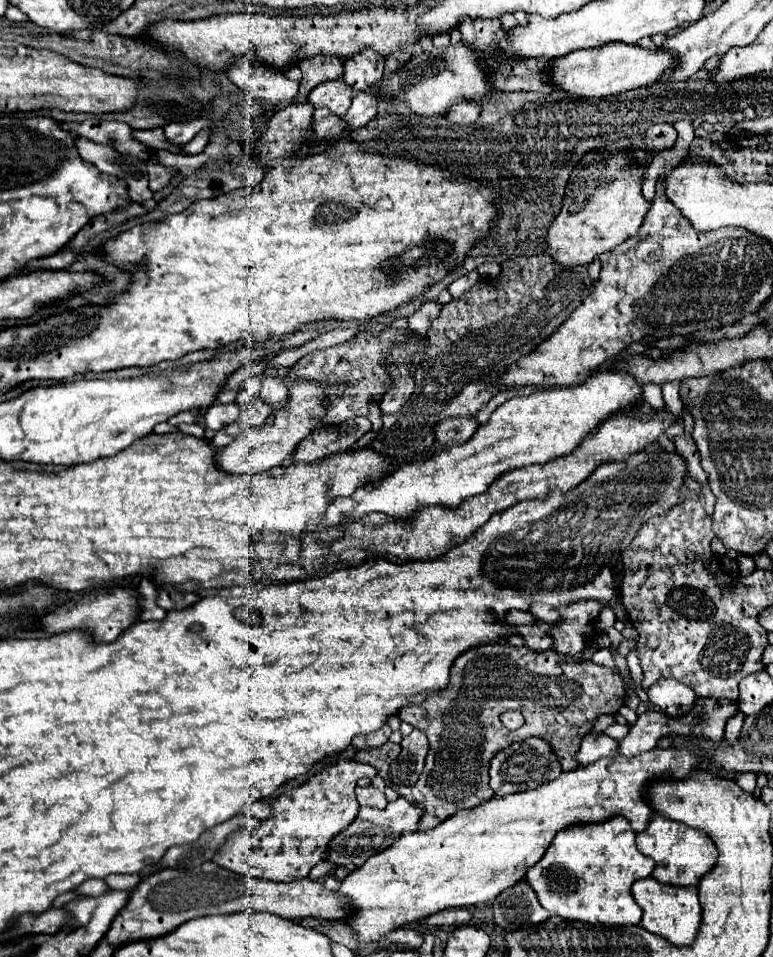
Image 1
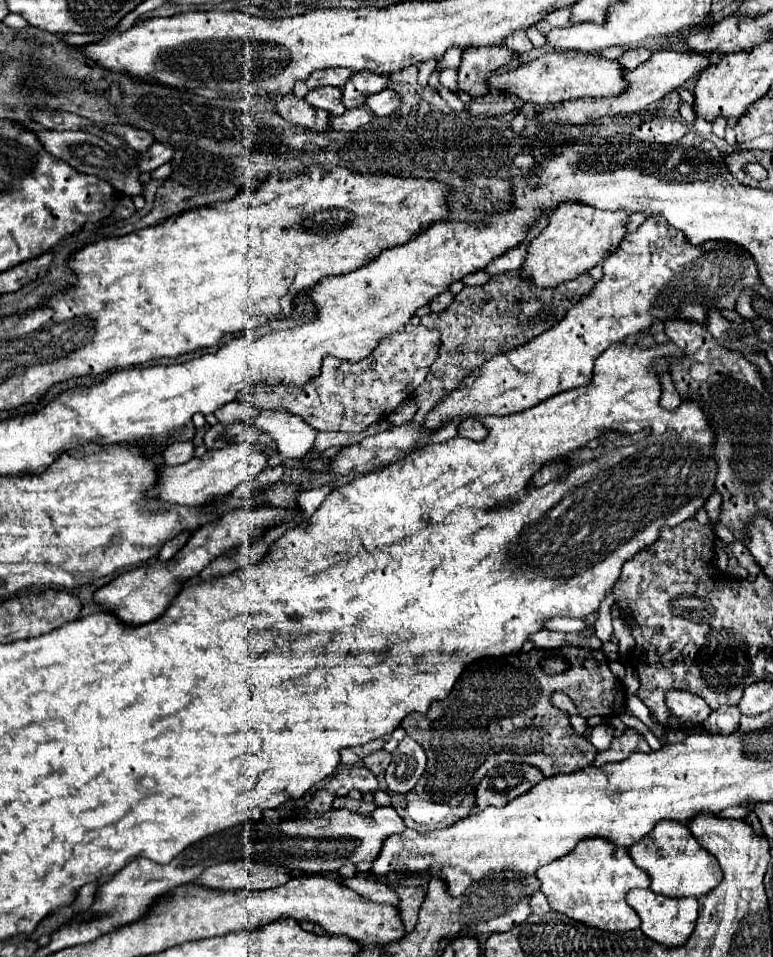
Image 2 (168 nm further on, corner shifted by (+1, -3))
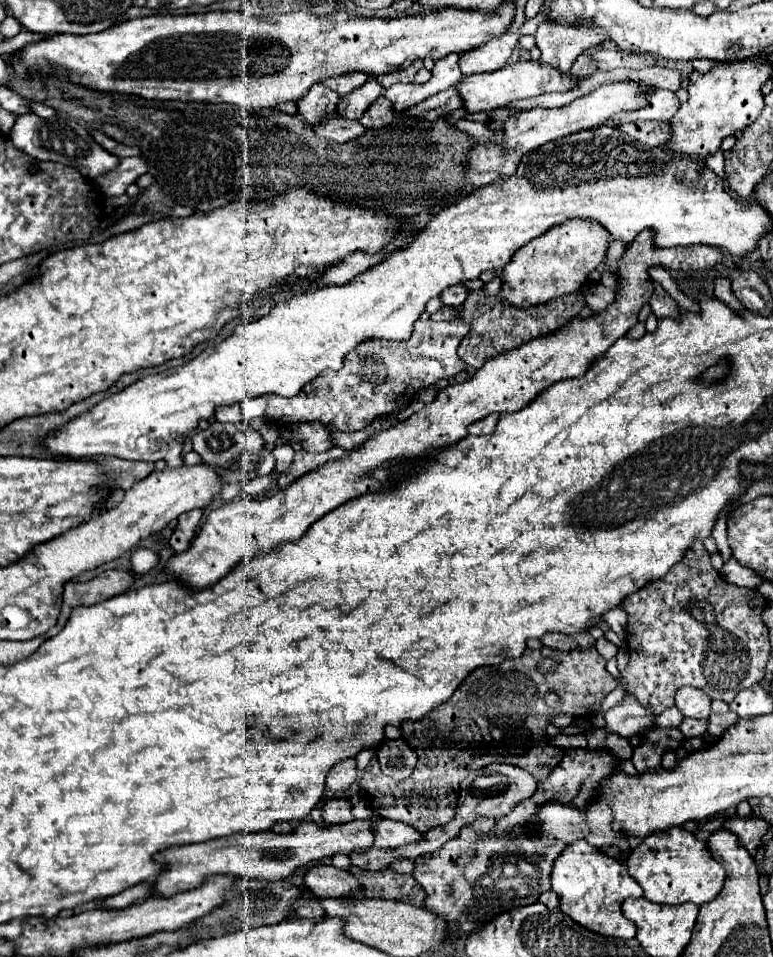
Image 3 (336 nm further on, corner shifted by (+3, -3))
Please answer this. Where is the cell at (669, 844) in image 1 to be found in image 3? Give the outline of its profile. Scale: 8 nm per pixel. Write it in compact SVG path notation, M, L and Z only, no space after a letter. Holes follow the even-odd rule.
M673 826L671 830L663 830L639 842L629 852L625 864L629 868L629 874L643 886L643 896L657 904L709 902L721 892L725 880L725 870L711 858L707 844L681 826Z

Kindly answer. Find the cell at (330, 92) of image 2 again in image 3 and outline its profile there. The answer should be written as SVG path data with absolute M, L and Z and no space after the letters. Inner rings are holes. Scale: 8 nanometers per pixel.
M315 84L307 92L307 96L303 96L301 100L297 100L297 110L305 118L307 124L315 124L323 116L335 114L339 100L341 100L339 94L335 94L333 90L325 88L323 84Z

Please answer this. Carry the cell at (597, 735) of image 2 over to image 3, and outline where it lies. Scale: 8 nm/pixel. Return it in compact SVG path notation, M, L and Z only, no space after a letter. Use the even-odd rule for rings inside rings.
M627 696L619 706L605 712L605 730L615 732L623 738L631 738L653 726L655 716L651 714L651 710L639 706L633 696Z

